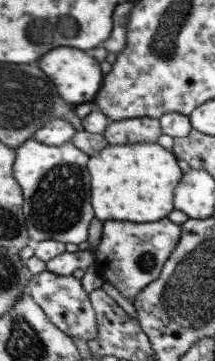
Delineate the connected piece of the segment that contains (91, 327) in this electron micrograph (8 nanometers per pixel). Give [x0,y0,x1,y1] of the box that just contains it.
[26,269,98,341]

